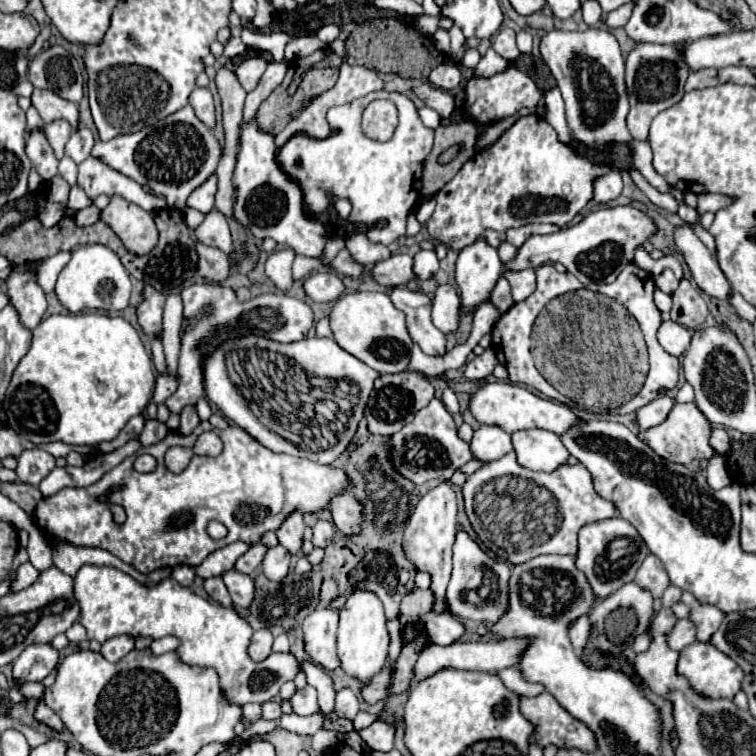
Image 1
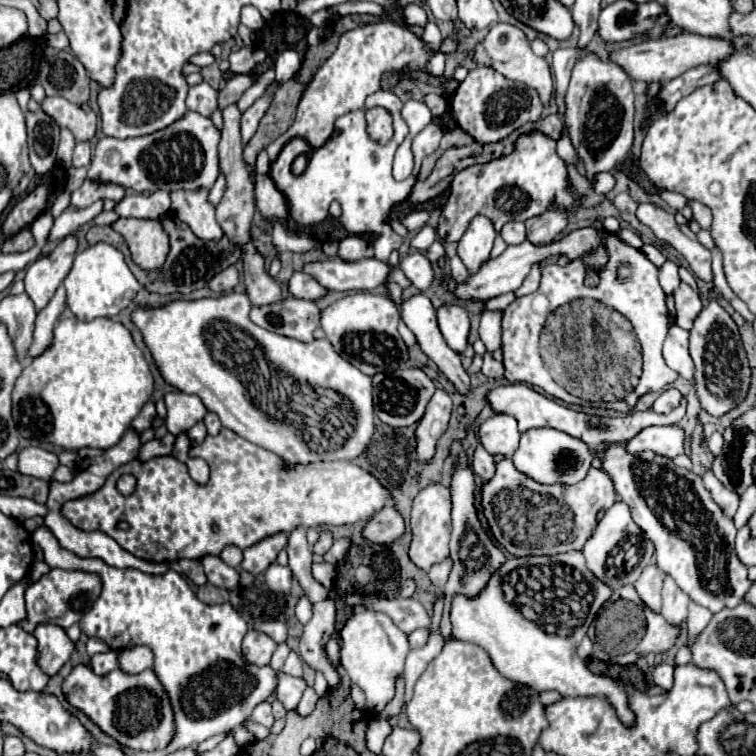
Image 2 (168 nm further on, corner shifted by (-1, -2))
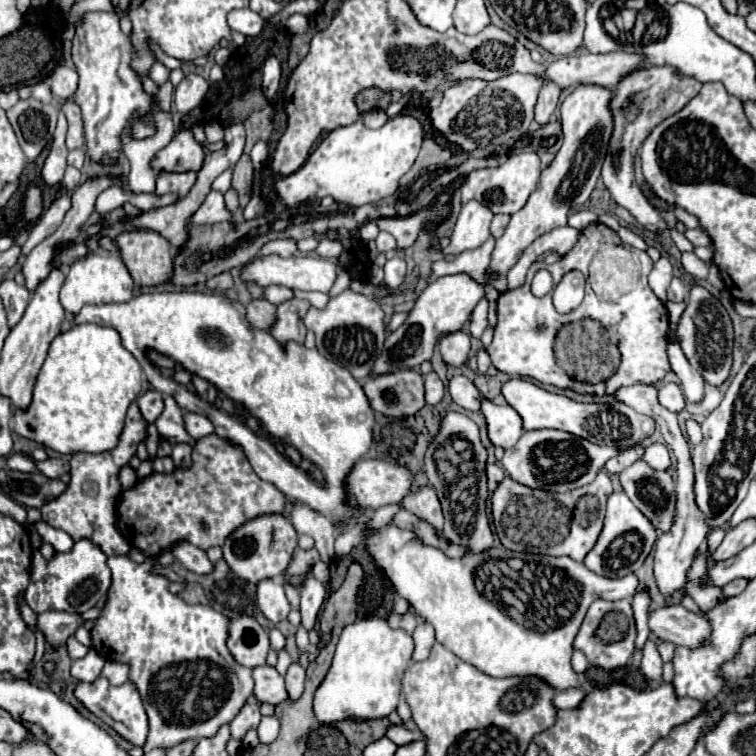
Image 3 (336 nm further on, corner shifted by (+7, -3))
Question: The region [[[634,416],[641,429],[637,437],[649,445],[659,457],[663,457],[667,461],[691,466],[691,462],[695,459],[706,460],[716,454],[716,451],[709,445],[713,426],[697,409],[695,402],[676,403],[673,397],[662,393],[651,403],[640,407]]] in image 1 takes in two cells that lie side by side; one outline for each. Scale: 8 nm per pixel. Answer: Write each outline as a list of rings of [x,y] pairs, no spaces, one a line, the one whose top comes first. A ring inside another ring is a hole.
[[[660,394],[660,397],[640,407],[635,413],[636,423],[641,430],[656,427],[667,420],[669,412],[675,406],[675,399],[669,395]]]
[[[695,402],[676,403],[669,412],[667,420],[656,427],[641,430],[637,437],[649,445],[659,457],[663,457],[672,463],[682,463],[691,466],[695,459],[706,460],[714,456],[716,451],[709,445],[709,439],[713,426],[707,422],[703,413],[697,409]]]

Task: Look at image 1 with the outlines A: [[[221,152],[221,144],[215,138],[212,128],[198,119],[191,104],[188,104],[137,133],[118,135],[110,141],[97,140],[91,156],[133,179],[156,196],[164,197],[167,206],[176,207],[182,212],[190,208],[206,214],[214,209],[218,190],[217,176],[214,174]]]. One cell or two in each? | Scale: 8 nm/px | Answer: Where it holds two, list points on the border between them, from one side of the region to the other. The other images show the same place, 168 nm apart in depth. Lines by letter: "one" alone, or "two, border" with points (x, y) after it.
A: two, border (213, 174), (186, 199), (187, 207)

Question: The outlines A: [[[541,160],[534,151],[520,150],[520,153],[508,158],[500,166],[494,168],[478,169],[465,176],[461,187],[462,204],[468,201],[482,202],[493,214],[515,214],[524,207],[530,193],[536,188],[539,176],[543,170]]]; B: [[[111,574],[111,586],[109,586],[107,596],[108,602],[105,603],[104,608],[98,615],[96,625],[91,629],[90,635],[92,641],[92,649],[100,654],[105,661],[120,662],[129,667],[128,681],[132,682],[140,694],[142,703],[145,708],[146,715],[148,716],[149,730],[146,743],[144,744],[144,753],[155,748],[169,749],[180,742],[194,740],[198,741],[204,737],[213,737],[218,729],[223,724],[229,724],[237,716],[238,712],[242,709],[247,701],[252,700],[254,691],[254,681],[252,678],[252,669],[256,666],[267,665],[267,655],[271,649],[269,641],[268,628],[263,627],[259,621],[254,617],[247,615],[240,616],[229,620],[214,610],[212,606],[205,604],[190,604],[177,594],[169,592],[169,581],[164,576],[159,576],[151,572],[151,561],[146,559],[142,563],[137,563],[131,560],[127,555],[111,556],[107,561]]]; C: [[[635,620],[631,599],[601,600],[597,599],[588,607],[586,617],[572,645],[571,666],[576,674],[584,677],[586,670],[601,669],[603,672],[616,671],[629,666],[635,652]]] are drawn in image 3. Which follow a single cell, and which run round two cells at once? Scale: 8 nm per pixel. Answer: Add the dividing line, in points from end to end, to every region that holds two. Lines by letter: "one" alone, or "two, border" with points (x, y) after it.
A: one
B: two, border (229, 620), (225, 646), (241, 665), (251, 669)
C: two, border (572, 649), (578, 649), (586, 658), (591, 668)

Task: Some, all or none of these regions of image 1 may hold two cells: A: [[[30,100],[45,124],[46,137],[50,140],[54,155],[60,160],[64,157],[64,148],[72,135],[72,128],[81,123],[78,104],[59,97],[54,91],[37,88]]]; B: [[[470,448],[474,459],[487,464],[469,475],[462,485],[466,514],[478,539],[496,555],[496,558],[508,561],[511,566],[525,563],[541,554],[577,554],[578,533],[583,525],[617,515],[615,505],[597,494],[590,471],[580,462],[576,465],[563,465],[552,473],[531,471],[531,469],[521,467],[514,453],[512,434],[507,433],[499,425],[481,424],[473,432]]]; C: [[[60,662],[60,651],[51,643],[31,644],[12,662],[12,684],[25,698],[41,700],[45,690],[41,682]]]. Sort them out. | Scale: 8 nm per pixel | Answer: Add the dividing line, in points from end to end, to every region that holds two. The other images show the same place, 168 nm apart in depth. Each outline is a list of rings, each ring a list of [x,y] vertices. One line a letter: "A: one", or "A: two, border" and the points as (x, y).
A: two, border (45, 125), (57, 119), (64, 119), (72, 127)
B: two, border (513, 451), (506, 452), (498, 458), (486, 462)
C: two, border (13, 682), (27, 681), (40, 682)

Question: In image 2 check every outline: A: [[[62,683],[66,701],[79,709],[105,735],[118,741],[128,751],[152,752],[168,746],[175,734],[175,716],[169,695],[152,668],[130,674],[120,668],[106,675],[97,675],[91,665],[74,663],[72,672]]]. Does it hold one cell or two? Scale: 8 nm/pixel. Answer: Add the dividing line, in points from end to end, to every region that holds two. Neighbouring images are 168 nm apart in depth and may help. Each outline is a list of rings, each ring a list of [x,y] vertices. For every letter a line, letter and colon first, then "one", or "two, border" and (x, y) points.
A: one

